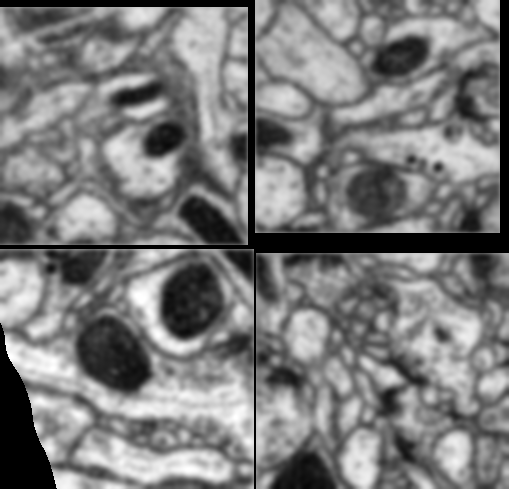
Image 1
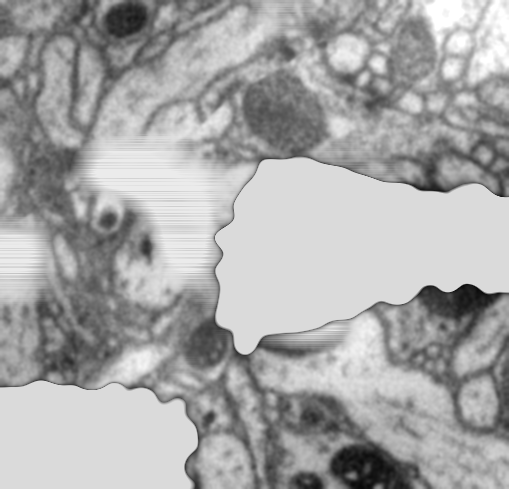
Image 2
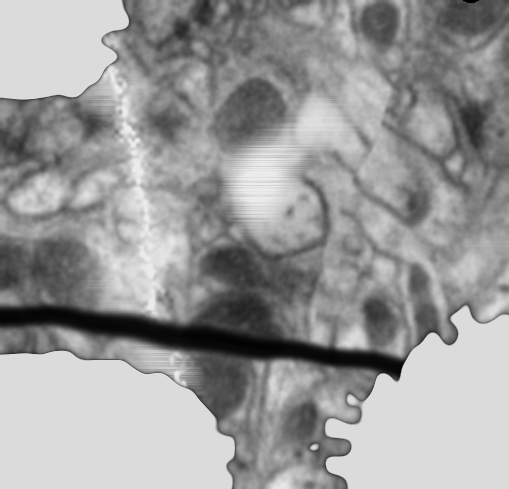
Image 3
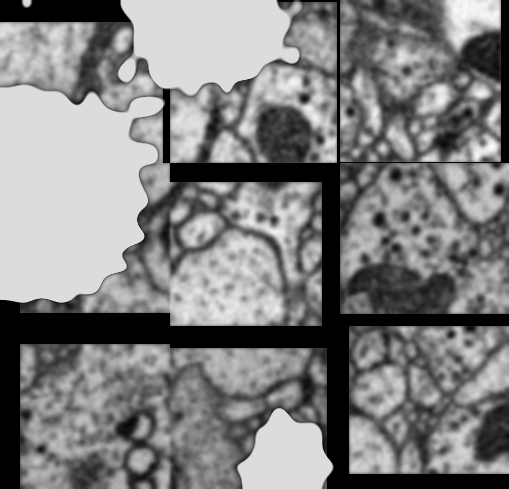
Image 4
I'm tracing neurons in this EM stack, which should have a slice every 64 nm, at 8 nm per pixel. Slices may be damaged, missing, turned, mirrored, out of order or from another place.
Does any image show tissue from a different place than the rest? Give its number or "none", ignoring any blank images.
4

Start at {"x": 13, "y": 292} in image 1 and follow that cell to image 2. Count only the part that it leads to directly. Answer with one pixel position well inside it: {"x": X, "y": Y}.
{"x": 227, "y": 477}

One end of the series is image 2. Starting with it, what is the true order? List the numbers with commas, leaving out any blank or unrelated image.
2, 3, 1

